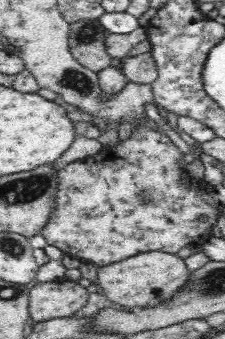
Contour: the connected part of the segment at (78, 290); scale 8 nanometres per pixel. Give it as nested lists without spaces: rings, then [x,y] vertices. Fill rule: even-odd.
[[[51,281],[30,287],[29,312],[33,321],[69,318],[87,305],[91,294],[85,282]]]

